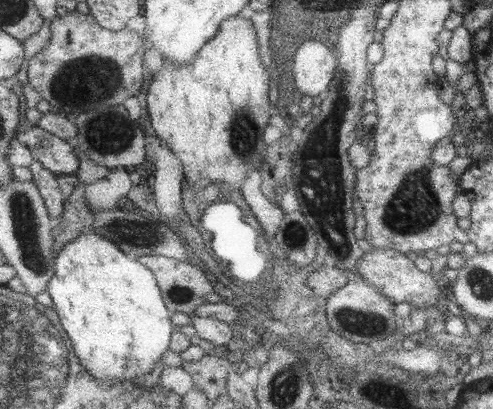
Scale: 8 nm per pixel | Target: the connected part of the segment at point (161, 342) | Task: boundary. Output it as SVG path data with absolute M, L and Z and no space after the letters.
M82 234L67 243L56 255L57 270L47 292L52 296L64 329L72 336L75 354L88 371L102 381L138 381L161 363L162 357L171 349L175 332L172 312L164 301L163 292L155 273L138 259L126 257L118 245L98 234Z

